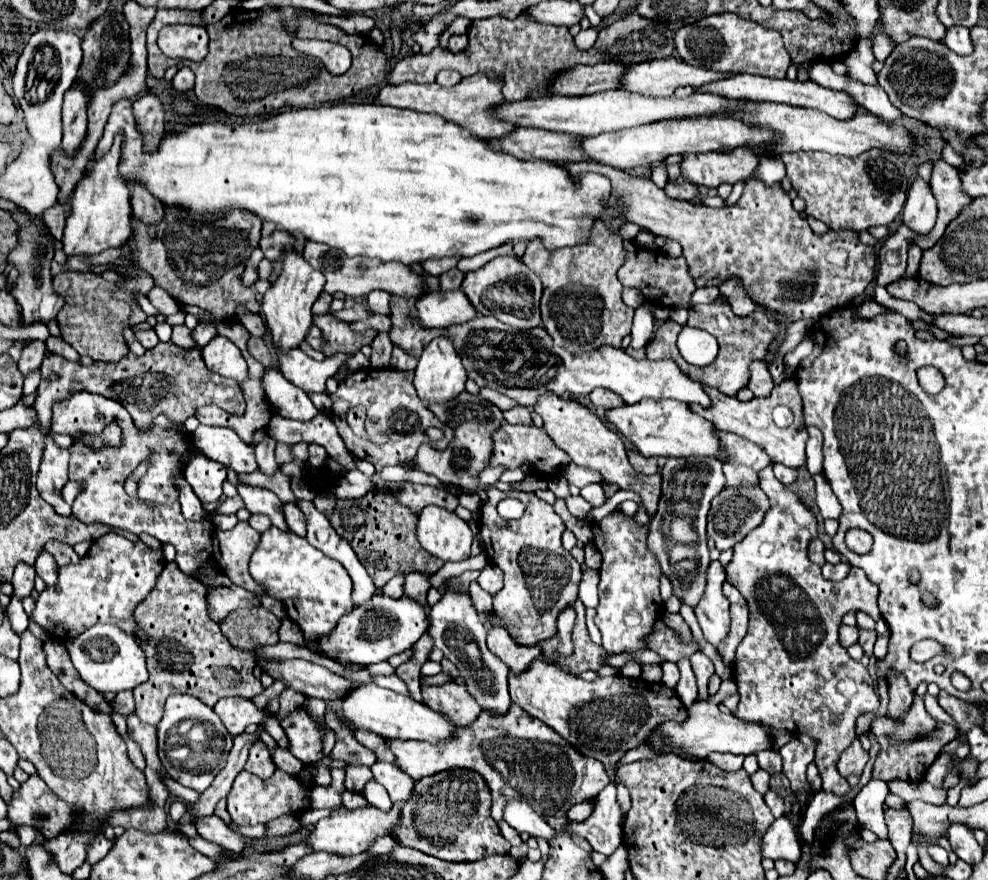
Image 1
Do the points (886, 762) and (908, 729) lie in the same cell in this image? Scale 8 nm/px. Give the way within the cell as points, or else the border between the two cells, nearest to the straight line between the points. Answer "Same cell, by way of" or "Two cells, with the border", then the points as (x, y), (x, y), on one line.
Two cells, with the border (887, 741), (890, 743), (912, 743), (917, 742), (918, 739), (929, 738), (930, 735), (938, 731), (938, 721)

